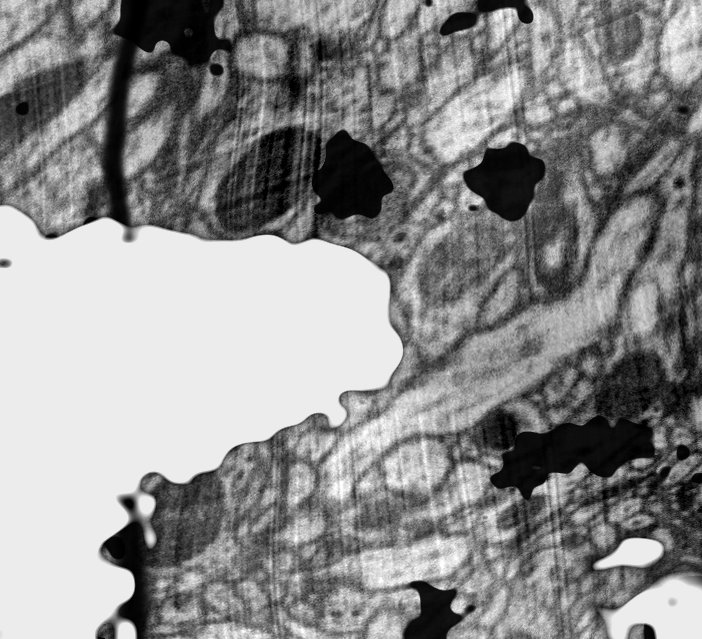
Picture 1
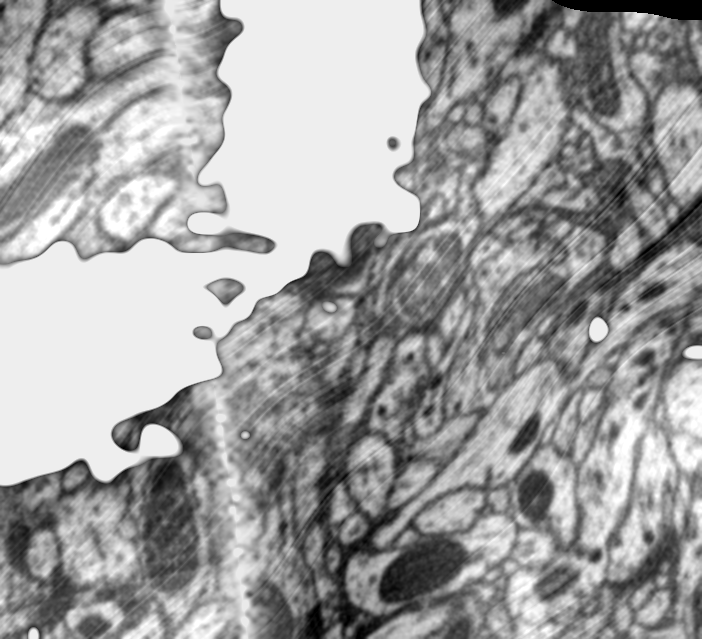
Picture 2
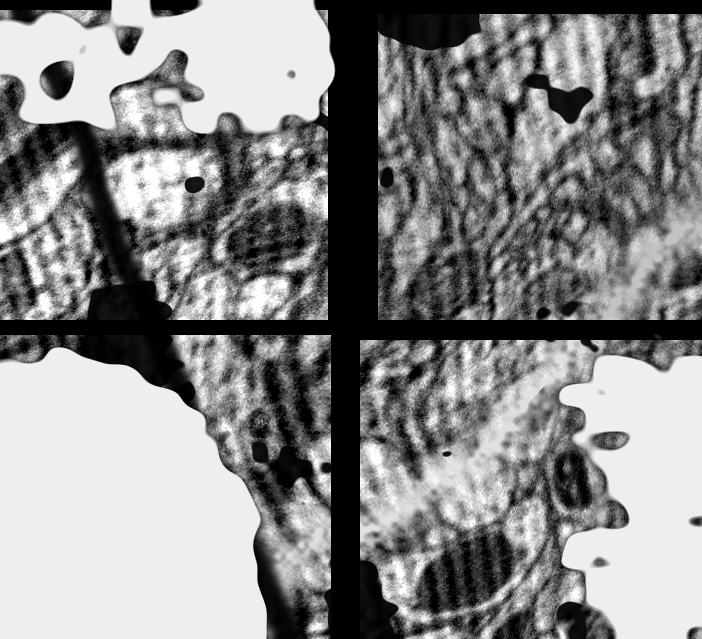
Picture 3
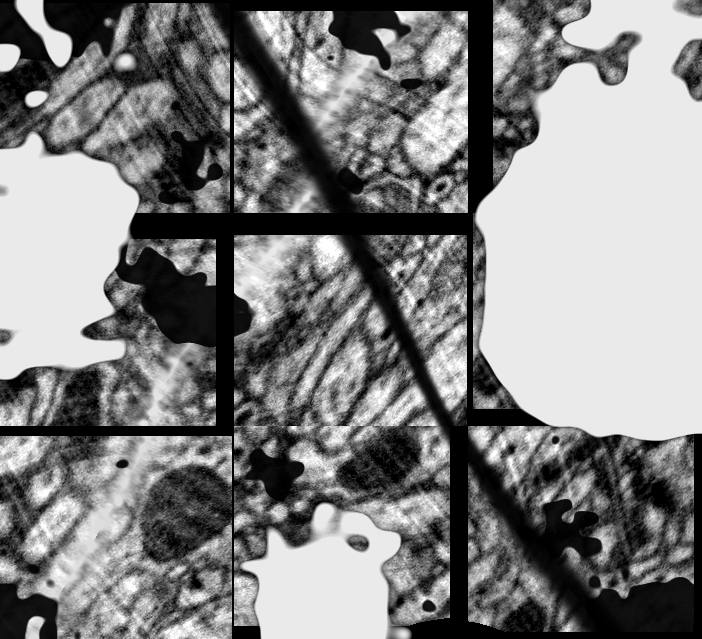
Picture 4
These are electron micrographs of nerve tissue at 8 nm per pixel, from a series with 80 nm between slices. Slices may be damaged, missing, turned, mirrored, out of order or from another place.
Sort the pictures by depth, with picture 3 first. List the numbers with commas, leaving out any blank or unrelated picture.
3, 2, 4, 1

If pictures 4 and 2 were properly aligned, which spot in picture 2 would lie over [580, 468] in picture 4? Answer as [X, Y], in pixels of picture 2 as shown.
[659, 578]

